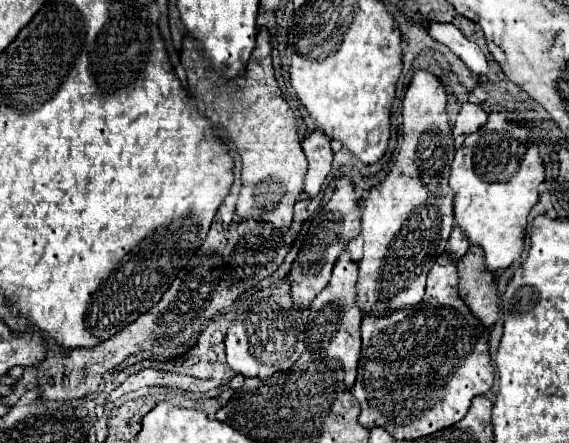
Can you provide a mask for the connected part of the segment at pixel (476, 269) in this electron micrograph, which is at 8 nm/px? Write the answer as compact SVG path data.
M471 246L459 260L459 296L487 328L495 324L499 316L497 282L495 274L485 270L485 260L477 246Z

